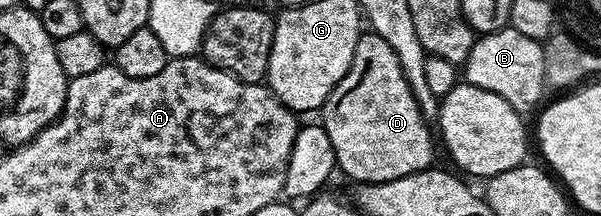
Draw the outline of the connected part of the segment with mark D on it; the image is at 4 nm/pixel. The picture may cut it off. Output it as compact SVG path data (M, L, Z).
M360 34L357 49L353 53L353 65L349 65L349 73L345 73L345 77L341 77L341 81L337 81L329 93L321 108L322 115L321 124L332 141L338 170L343 170L355 183L397 181L397 177L409 177L409 173L424 171L436 162L437 139L432 124L417 105L417 97L409 81L405 81L401 61L397 61L393 49L389 49L387 42L379 35Z

